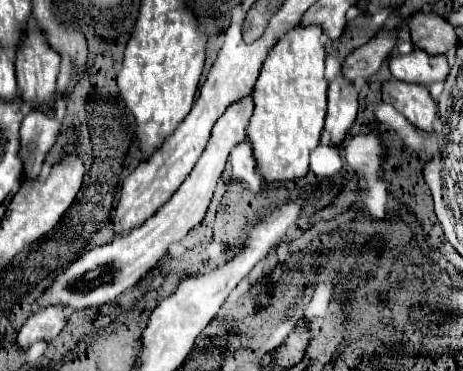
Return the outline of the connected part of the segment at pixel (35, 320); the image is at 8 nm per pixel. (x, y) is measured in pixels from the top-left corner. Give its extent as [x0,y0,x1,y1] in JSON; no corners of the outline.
[16,306,66,352]

